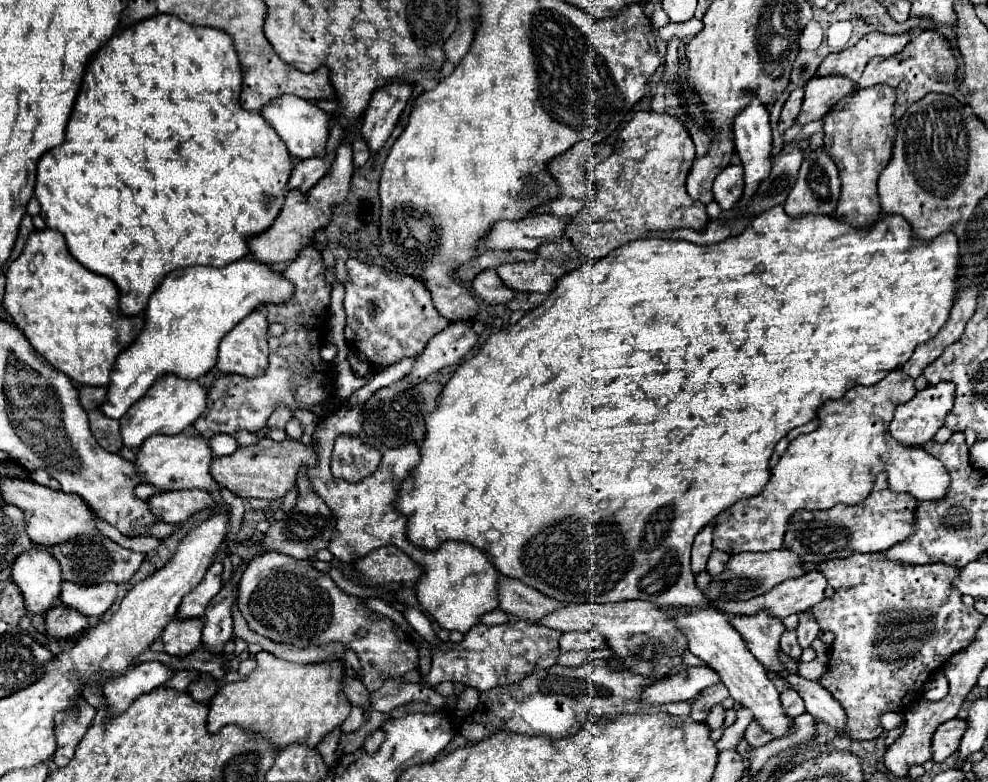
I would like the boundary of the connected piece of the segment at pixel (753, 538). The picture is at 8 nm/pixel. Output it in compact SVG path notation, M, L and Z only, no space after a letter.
M894 370L894 374L888 374L882 382L878 382L878 386L852 386L842 396L842 400L838 398L824 402L814 418L818 422L818 428L808 434L800 434L788 444L780 462L770 470L770 480L762 488L762 494L756 494L754 498L746 500L742 498L736 502L736 506L730 506L730 510L718 514L714 530L714 548L724 550L728 554L748 550L754 552L778 550L782 548L786 524L798 508L826 510L836 504L858 504L870 494L872 482L878 472L888 474L888 486L894 492L910 492L916 500L940 500L950 486L950 476L942 466L942 462L936 460L932 454L928 454L922 446L902 446L900 442L894 442L894 438L890 438L888 432L894 408L898 404L908 402L914 394L916 394L914 380L906 376L902 370Z

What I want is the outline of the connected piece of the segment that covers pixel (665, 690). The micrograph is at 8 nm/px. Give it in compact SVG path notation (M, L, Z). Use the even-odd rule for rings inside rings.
M694 666L694 668L682 668L662 682L652 684L642 694L642 700L648 704L664 704L664 702L686 702L692 700L694 694L700 690L718 684L720 678L714 674L714 668L710 666Z

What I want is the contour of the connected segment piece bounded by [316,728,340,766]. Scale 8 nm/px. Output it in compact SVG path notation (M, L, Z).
M334 728L330 734L326 734L326 738L316 746L318 752L322 754L326 766L334 766L336 764L336 746L338 746L338 738L340 738L340 728Z

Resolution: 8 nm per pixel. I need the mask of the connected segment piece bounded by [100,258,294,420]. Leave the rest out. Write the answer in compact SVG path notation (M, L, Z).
M250 258L236 260L224 268L206 268L206 266L190 266L190 268L178 268L172 270L160 286L150 296L148 308L146 308L146 326L142 334L136 338L136 342L126 348L116 358L116 368L112 374L112 380L108 384L108 400L102 404L102 412L108 418L122 418L128 410L128 406L134 404L134 400L142 398L146 390L154 384L154 380L166 372L178 374L182 378L200 378L204 376L214 364L218 354L220 340L254 308L266 302L286 302L294 292L292 284L286 278L280 278L270 266L254 262Z

